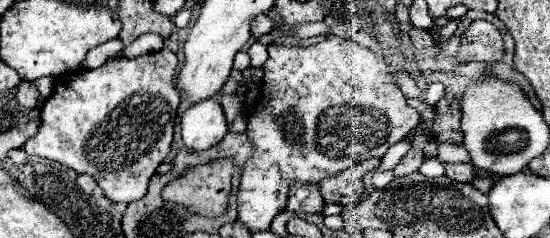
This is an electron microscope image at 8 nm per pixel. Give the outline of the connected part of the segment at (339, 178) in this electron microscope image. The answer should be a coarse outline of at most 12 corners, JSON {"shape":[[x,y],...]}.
{"shape":[[366,159],[344,173],[320,181],[324,201],[357,204],[364,175],[380,159]]}

